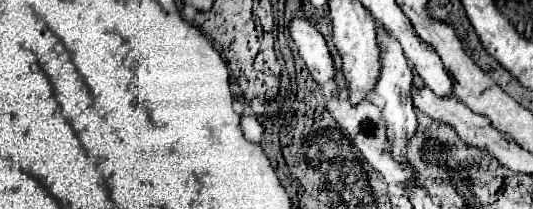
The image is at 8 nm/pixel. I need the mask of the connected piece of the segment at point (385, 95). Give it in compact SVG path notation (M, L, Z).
M379 31L377 33L377 41L381 45L381 77L373 89L373 95L383 101L383 117L385 123L389 125L389 137L397 149L397 157L405 157L401 153L401 149L405 147L405 141L415 133L417 129L417 117L415 117L415 107L411 101L411 89L413 89L413 75L411 69L407 65L407 59L401 51L401 45L397 45L397 41L393 41L393 37L389 37L389 33Z

